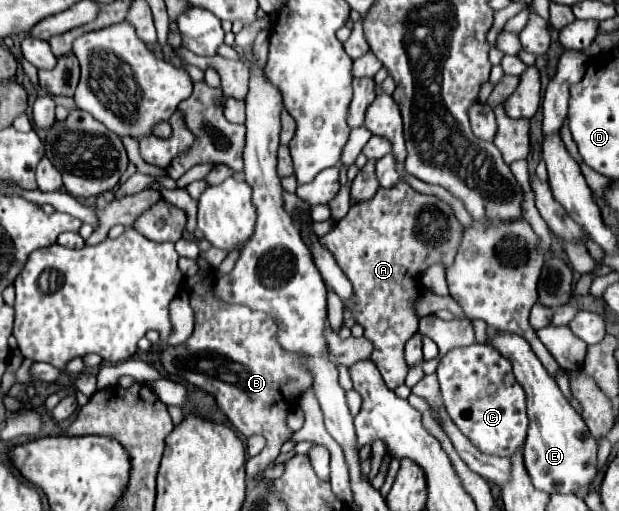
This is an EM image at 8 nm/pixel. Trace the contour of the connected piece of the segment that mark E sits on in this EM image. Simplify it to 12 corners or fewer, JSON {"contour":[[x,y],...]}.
{"contour":[[490,329],[528,403],[536,489],[596,477],[598,445],[528,341]]}

